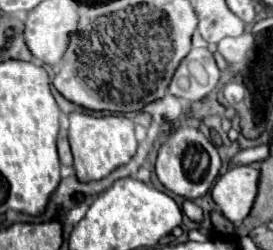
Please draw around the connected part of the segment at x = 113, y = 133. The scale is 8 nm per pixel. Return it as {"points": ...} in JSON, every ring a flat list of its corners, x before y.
{"points":[[72,111,68,115,70,129,68,139,74,155,74,171,80,181,102,179,112,173,116,167,128,163,136,153,136,137,134,137,134,121,126,115,104,115,94,117,86,113]]}

